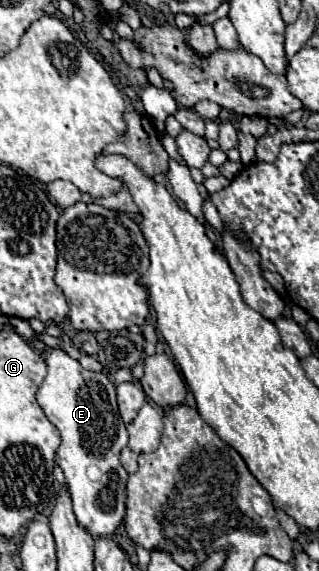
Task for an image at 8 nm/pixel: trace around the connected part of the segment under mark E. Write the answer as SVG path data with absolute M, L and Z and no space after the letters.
M60 348L46 352L46 366L48 366L48 374L38 390L38 402L44 414L48 416L48 420L60 430L60 436L62 436L62 444L58 446L56 456L58 456L58 464L64 470L66 484L72 494L76 520L92 536L110 536L120 526L126 514L126 480L128 480L128 472L120 466L120 460L118 460L120 450L128 442L128 432L126 432L126 424L122 422L118 414L114 384L102 372L98 374L86 372L78 360L70 358Z

